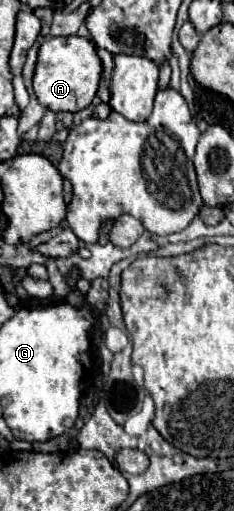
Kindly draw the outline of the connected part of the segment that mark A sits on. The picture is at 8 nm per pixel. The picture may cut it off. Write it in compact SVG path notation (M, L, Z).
M49 38L39 48L39 58L33 74L33 90L39 104L51 112L77 112L87 108L95 94L101 78L101 60L95 52L95 44L81 38Z

